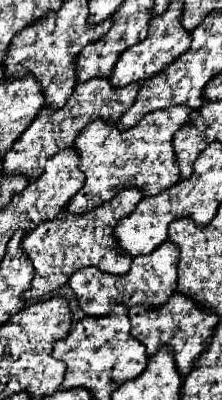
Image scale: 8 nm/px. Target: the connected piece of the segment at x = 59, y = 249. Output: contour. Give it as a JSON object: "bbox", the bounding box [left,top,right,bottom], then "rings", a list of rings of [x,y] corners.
{"bbox":[22,188,144,300],"rings":[[[126,188],[126,190],[120,190],[110,202],[86,214],[70,214],[64,208],[62,214],[58,214],[58,218],[50,222],[40,222],[38,228],[28,232],[22,240],[22,248],[34,264],[34,280],[22,296],[26,300],[42,298],[54,292],[56,288],[60,288],[62,284],[66,284],[68,278],[84,266],[96,266],[108,274],[126,274],[130,270],[132,256],[126,254],[126,250],[122,250],[120,244],[116,242],[114,226],[120,218],[128,216],[142,198],[144,198],[142,190]]]}

